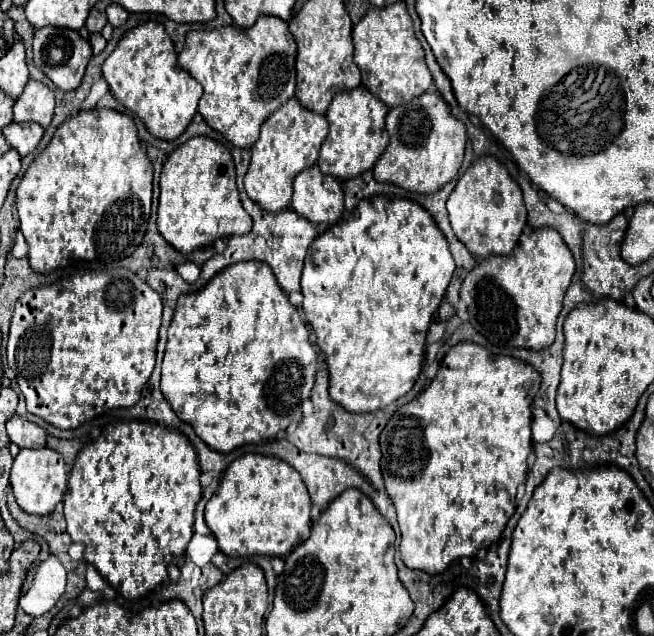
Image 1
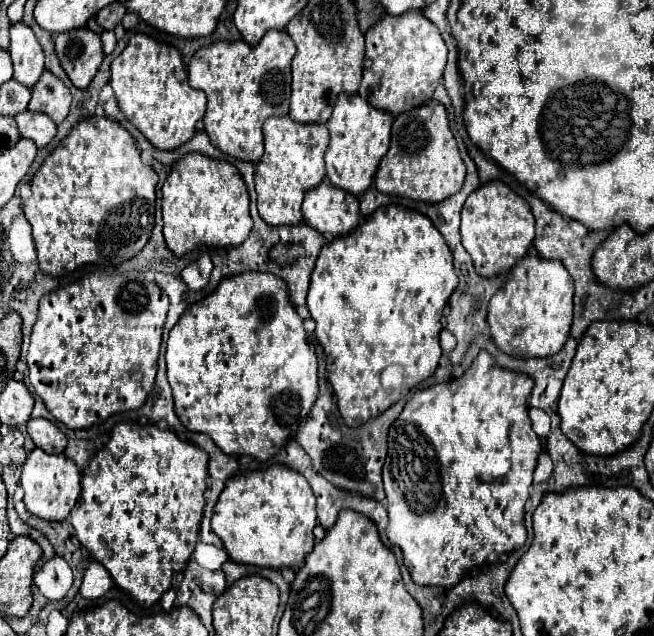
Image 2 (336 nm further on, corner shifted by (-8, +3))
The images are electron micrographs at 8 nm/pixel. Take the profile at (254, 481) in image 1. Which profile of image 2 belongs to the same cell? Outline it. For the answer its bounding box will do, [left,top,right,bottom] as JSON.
[211,467,317,569]

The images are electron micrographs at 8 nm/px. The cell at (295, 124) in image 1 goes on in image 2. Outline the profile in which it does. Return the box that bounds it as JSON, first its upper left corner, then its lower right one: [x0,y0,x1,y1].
[255,115,329,225]

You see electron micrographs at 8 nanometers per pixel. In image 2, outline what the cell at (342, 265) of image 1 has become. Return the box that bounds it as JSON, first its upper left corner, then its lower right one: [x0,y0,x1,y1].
[307,205,457,425]

